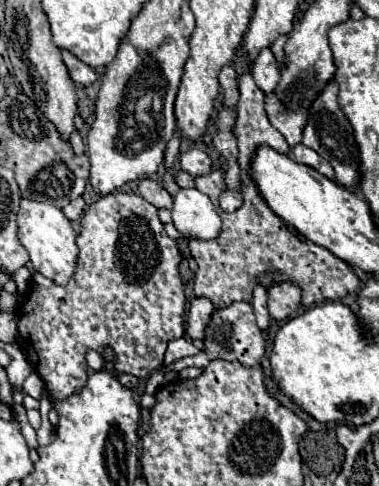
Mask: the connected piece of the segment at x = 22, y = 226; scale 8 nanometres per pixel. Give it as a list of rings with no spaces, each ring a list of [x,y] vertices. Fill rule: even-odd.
[[[22,199],[20,213],[18,213],[18,237],[20,237],[20,243],[30,253],[34,271],[42,273],[46,279],[54,281],[56,285],[68,283],[70,275],[74,275],[74,271],[76,271],[78,247],[74,241],[76,231],[72,229],[72,223],[64,217],[64,213],[60,209],[56,209],[50,203]]]

